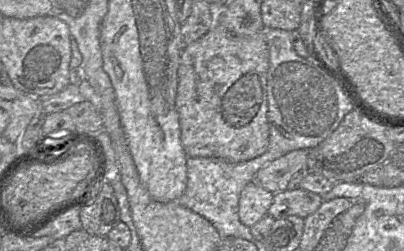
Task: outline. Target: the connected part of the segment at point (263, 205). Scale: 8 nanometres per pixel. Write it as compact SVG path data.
M255 181L249 182L241 191L239 197L239 219L247 227L252 227L268 213L273 202L271 192Z

